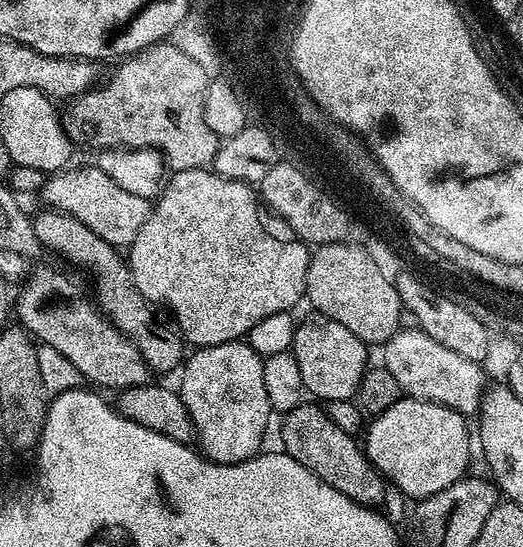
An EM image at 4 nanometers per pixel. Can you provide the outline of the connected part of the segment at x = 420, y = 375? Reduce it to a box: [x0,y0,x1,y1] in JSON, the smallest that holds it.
[383,328,487,418]

